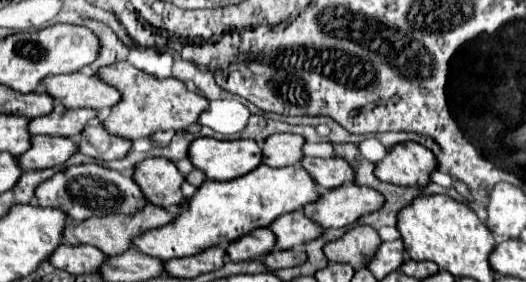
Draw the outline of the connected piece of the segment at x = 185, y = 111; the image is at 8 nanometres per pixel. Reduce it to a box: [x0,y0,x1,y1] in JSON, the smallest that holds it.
[98,61,208,139]

